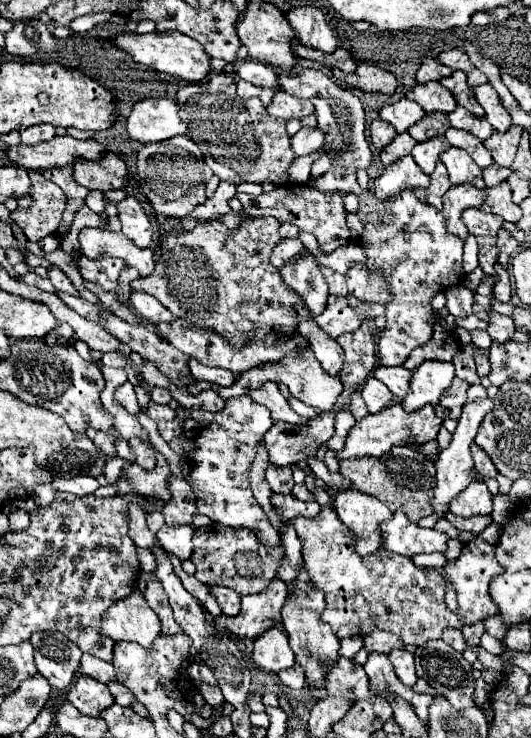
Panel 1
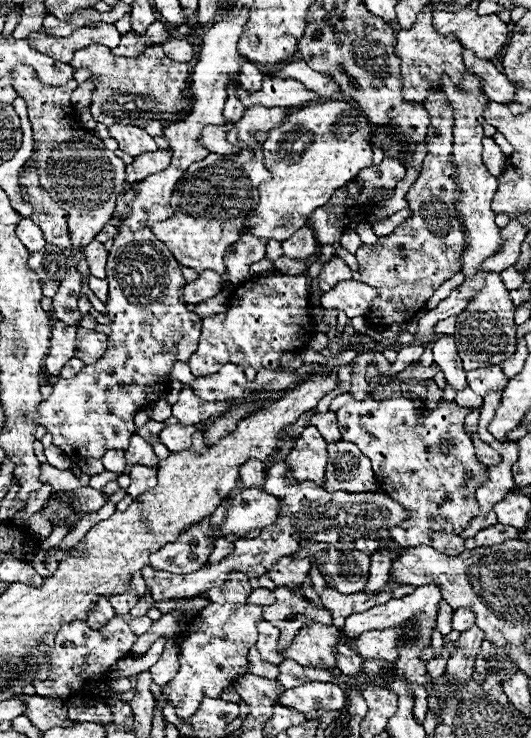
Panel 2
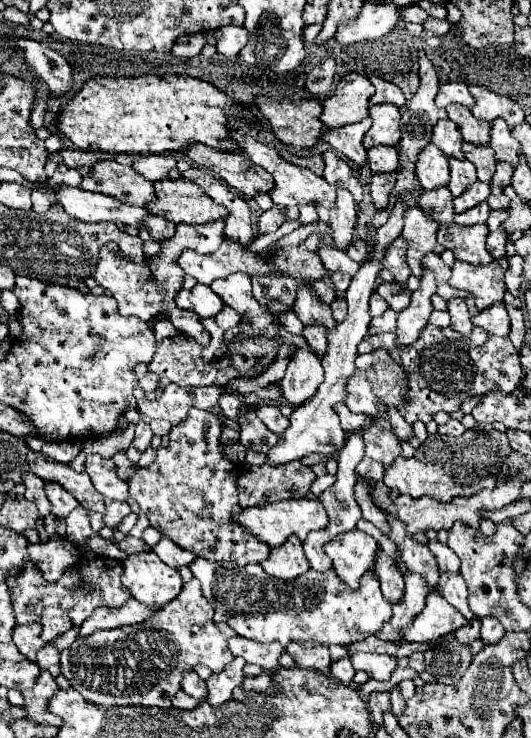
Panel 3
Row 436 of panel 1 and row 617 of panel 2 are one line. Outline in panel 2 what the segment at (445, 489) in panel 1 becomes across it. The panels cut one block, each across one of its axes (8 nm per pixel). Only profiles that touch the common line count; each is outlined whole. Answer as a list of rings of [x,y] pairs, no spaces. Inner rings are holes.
[[[460,608],[452,616],[452,628],[458,632],[466,632],[474,624],[474,612],[468,608]]]

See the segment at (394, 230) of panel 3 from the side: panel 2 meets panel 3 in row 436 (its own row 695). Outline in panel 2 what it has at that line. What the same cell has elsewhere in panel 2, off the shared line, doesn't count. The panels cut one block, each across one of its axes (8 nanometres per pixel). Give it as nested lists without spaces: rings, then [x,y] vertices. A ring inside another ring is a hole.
[[[310,682],[286,690],[278,698],[278,704],[302,714],[310,710],[342,710],[346,706],[346,694],[338,684]]]

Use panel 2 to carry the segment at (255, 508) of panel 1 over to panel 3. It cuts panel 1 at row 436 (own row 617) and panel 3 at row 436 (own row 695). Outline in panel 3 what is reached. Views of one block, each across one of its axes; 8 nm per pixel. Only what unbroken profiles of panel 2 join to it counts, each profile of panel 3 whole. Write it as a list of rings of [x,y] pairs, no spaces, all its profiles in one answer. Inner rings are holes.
[[[192,408],[182,424],[162,436],[156,460],[146,468],[138,468],[136,476],[128,480],[130,498],[140,504],[150,526],[180,544],[180,548],[210,562],[232,560],[240,566],[258,564],[268,558],[270,546],[234,520],[234,514],[242,512],[236,486],[242,466],[224,456],[220,434],[220,420],[212,412]]]

